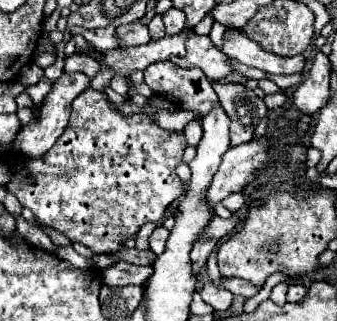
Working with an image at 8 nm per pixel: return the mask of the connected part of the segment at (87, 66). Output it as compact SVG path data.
M75 52L75 54L71 54L71 56L65 58L65 72L67 74L83 72L89 78L93 78L99 72L99 62L95 58L91 58L91 56L87 56L87 54Z

